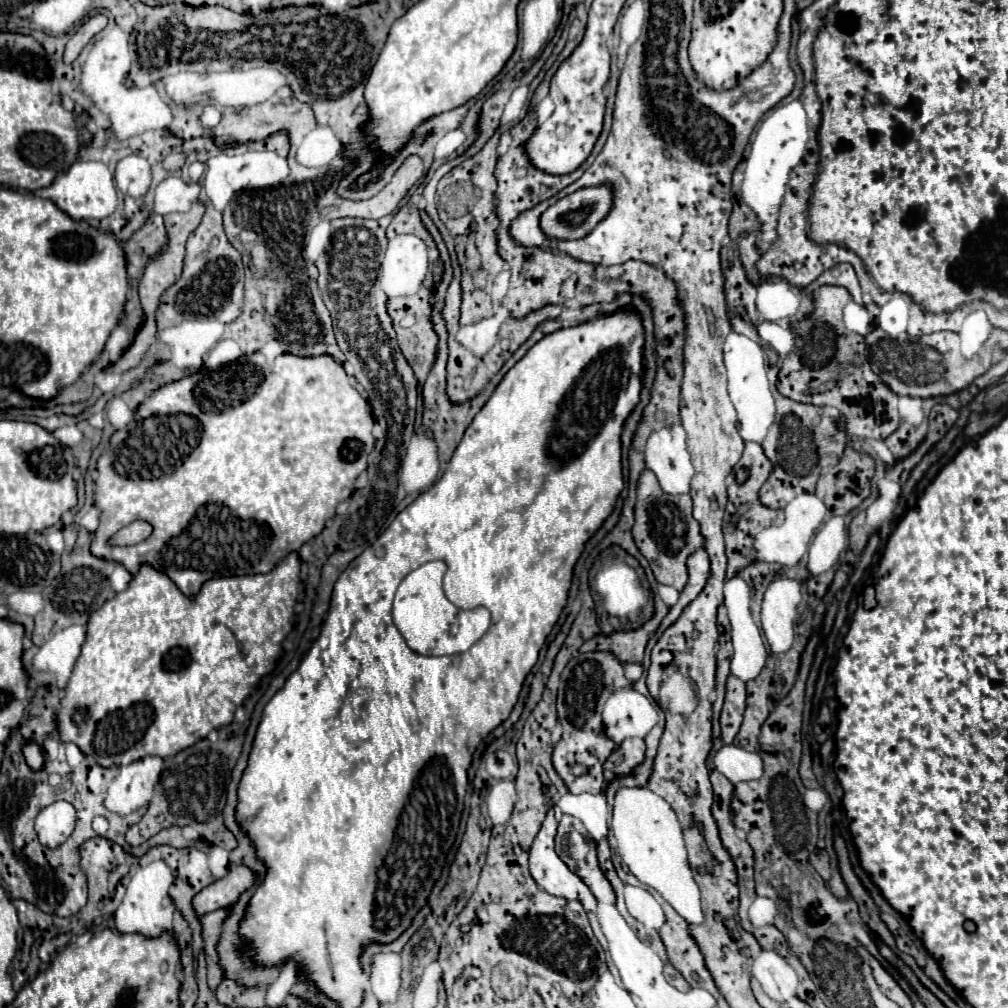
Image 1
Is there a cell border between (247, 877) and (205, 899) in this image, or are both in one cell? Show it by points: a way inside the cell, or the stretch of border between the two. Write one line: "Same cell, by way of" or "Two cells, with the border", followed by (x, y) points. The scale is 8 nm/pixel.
Same cell, by way of (226, 883)

